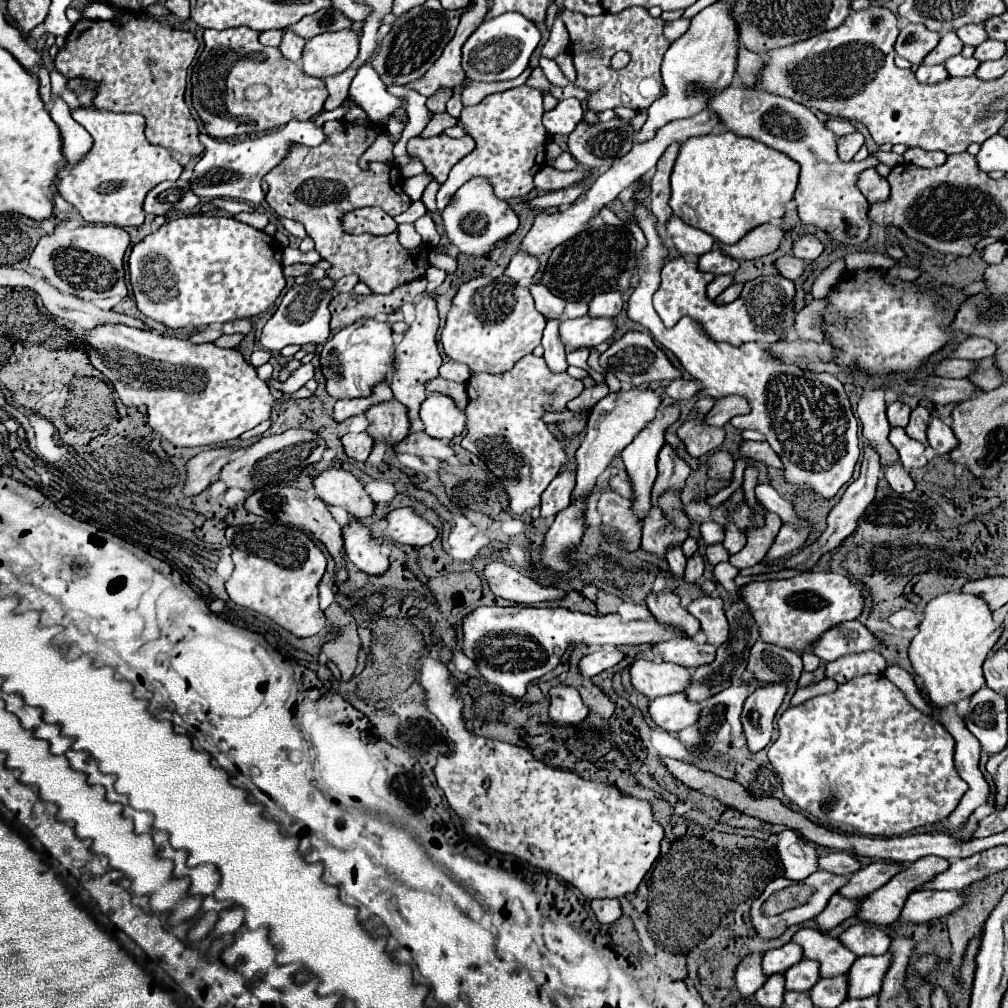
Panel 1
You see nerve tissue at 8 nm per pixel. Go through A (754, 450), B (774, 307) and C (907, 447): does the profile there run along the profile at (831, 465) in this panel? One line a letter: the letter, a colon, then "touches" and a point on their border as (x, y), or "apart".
A: touches (775, 452)
B: touches (694, 320)
C: apart

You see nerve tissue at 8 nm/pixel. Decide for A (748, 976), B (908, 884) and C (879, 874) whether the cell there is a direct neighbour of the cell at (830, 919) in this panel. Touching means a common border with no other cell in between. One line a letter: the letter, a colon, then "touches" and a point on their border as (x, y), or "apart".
A: apart
B: touches (857, 907)
C: touches (849, 898)

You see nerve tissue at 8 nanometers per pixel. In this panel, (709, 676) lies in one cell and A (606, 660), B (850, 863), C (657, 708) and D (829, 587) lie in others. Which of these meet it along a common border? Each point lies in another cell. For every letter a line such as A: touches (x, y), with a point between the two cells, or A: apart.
A: apart
B: apart
C: touches (691, 700)
D: touches (752, 616)

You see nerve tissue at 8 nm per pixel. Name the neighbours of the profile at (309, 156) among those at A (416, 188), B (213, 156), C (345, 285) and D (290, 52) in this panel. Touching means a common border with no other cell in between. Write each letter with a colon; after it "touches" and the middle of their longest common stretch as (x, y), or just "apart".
A: touches (404, 191)
B: touches (300, 144)
C: touches (347, 275)
D: apart

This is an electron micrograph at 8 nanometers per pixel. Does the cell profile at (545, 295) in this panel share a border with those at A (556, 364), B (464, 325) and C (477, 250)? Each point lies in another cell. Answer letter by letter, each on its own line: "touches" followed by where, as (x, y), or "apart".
A: touches (553, 319)
B: touches (534, 303)
C: apart

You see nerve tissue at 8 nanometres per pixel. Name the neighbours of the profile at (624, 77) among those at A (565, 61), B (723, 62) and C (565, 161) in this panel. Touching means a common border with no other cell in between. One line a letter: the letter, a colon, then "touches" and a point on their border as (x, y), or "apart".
A: touches (573, 65)
B: touches (661, 78)
C: apart

